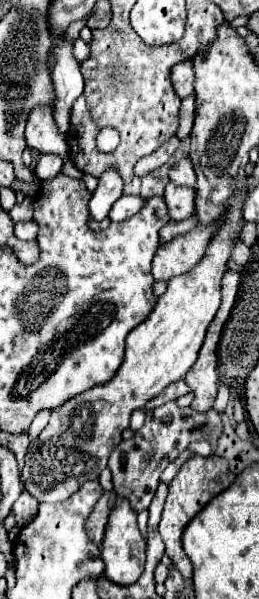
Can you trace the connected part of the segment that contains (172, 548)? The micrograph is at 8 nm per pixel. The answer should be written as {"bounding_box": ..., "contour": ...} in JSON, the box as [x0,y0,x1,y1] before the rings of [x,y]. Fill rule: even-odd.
{"bounding_box":[159,455,233,581],"contour":[[[193,455],[175,475],[175,479],[169,485],[169,495],[165,501],[165,509],[163,509],[163,517],[159,523],[159,533],[165,541],[165,553],[169,555],[169,559],[173,561],[173,565],[179,569],[179,573],[185,577],[185,581],[193,579],[193,569],[191,569],[191,561],[183,551],[183,543],[181,543],[181,535],[187,527],[187,523],[219,493],[223,493],[229,485],[233,483],[233,475],[227,469],[227,461],[219,455],[209,455],[209,457],[201,457],[201,455]]]}

